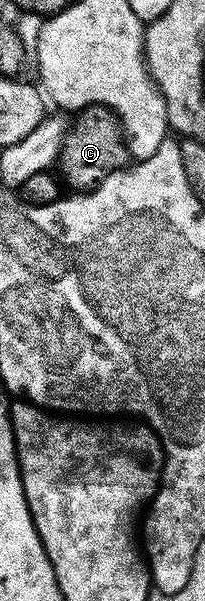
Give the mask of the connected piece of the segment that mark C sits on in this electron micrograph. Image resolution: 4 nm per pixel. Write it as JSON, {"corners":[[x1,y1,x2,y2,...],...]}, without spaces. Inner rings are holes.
{"corners":[[93,103,82,108,81,117,81,123,70,128,64,139,57,167,66,188,84,193,97,188,110,173,127,167,131,156,117,117,109,107]]}

